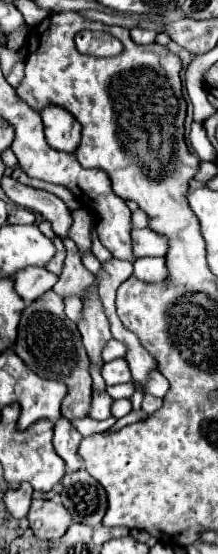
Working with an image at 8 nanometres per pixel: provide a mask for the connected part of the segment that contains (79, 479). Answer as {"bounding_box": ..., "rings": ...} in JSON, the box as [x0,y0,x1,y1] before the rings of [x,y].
{"bounding_box":[62,469,106,527],"rings":[[[80,469],[62,479],[62,503],[70,511],[74,523],[100,527],[106,515],[106,491],[88,471]]]}

